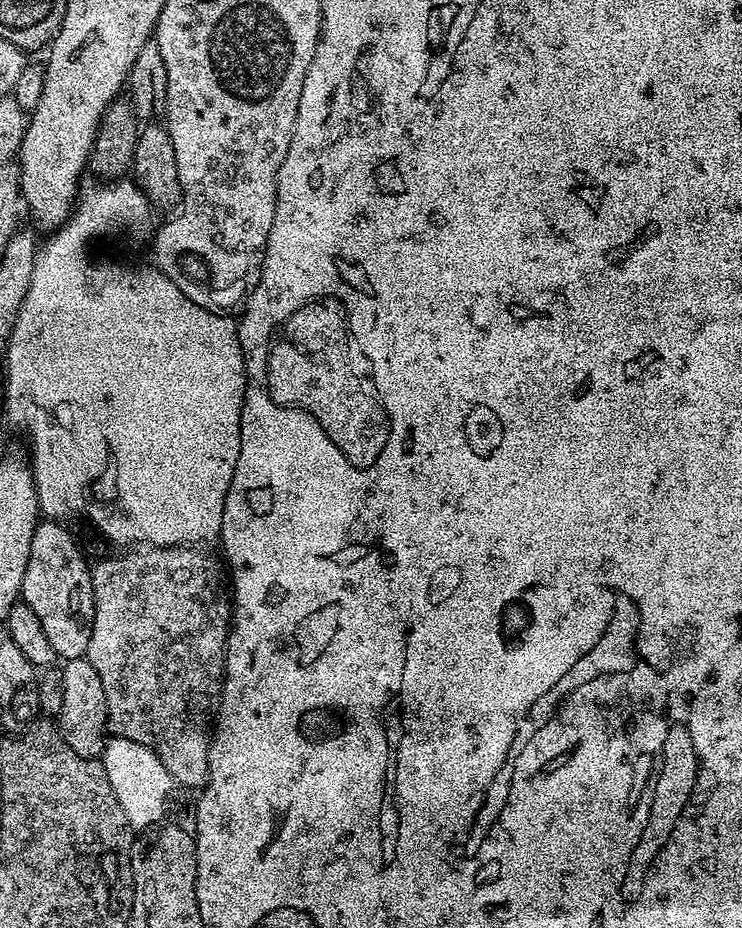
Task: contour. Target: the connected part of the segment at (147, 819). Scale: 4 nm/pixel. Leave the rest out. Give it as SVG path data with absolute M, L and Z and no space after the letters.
M112 736L104 745L102 763L106 770L106 778L110 778L114 798L118 798L122 810L126 810L126 818L133 830L151 829L165 819L164 811L168 808L174 781L170 770L162 766L162 758L158 758L154 750L138 742L130 742L130 738Z

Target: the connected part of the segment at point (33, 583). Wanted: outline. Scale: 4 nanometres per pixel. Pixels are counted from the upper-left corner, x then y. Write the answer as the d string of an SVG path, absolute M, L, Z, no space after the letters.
M44 518L36 525L20 595L23 603L38 614L38 622L42 622L42 630L46 630L46 639L54 646L57 657L61 661L79 660L88 655L96 613L92 570L89 561L84 561L75 538L60 524L63 523Z

